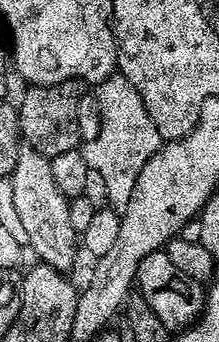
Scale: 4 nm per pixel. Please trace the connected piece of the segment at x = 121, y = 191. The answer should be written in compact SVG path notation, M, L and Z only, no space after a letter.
M113 74L95 85L96 104L100 107L100 129L92 141L83 145L82 151L89 169L104 183L104 192L108 195L107 207L118 213L126 210L134 194L134 182L151 156L161 146L161 138L138 90L119 74Z

